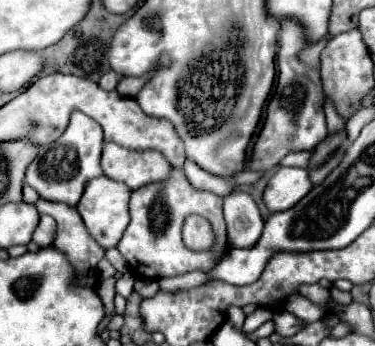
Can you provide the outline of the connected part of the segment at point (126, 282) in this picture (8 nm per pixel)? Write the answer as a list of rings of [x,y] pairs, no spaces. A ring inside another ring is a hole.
[[[125,273],[123,277],[117,279],[117,293],[123,295],[125,299],[127,299],[127,297],[131,295],[131,291],[133,291],[133,279],[135,279],[135,277],[133,277],[131,273]]]

